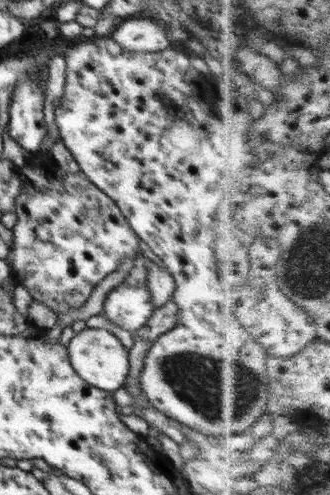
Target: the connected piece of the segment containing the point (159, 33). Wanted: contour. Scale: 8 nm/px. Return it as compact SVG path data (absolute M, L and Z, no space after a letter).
M147 16L121 20L110 37L118 46L132 52L156 52L170 46L162 23Z

